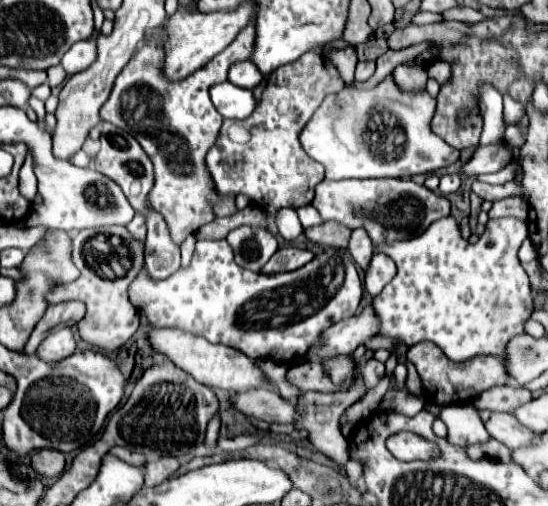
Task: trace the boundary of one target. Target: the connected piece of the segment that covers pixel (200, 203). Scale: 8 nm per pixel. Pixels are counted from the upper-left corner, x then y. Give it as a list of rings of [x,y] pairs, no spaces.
[[[249,24],[219,56],[183,80],[167,80],[163,75],[164,36],[163,26],[145,36],[143,46],[117,76],[113,92],[101,108],[101,120],[131,132],[147,156],[151,156],[155,164],[155,186],[149,192],[151,206],[165,218],[173,240],[181,244],[191,232],[197,232],[215,216],[235,214],[235,200],[215,196],[215,188],[205,172],[206,154],[215,144],[223,120],[213,108],[209,88],[227,80],[227,70],[233,62],[251,56],[255,24]]]

